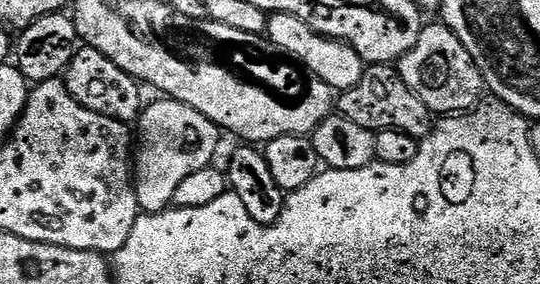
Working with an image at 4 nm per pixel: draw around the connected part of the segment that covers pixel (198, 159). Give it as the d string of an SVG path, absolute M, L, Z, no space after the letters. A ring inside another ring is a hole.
M156 99L153 105L145 104L138 118L138 148L134 153L134 180L141 210L146 213L163 213L172 205L178 183L213 164L216 144L221 130L206 115L194 111L171 99Z

